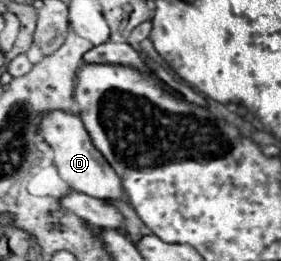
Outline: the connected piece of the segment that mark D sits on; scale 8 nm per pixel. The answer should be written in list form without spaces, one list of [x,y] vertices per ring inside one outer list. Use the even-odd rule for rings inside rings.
[[[55,111],[47,113],[43,117],[43,125],[39,127],[43,139],[53,147],[55,151],[55,167],[59,175],[79,193],[85,193],[89,197],[97,197],[103,201],[119,201],[125,199],[125,189],[117,177],[117,173],[107,165],[105,157],[91,145],[91,139],[87,137],[87,131],[83,129],[83,123],[77,115]]]

